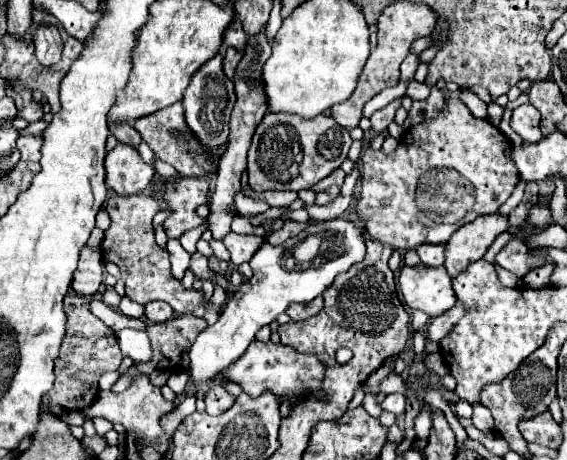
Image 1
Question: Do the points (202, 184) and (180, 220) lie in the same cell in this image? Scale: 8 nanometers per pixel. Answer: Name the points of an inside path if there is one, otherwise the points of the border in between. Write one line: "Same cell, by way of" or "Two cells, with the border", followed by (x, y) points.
Same cell, by way of (194, 188), (178, 204)

